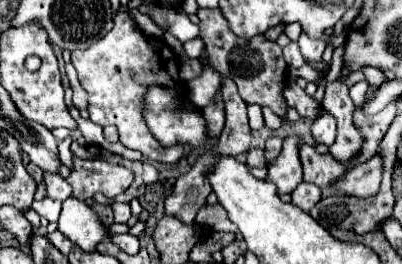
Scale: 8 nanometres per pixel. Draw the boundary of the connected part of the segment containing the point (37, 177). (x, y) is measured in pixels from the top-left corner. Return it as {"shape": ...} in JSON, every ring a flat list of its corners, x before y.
{"shape":[[22,154,22,162,23,166,27,168,27,172,33,176,33,180,37,182,37,192,35,194,45,194,45,188,41,188,41,184,43,184,43,178,41,178,41,168,37,168,35,164,31,164,29,162,29,156,27,154]]}

